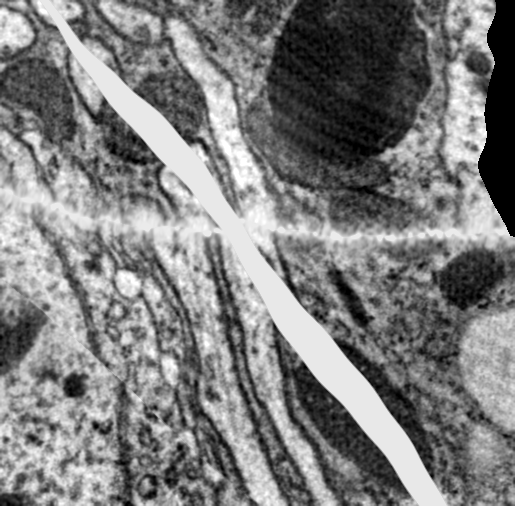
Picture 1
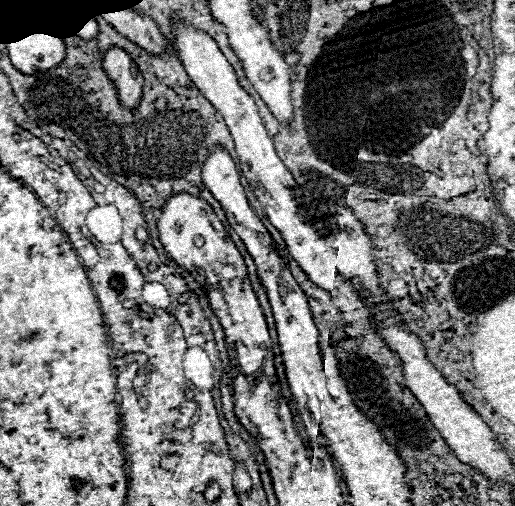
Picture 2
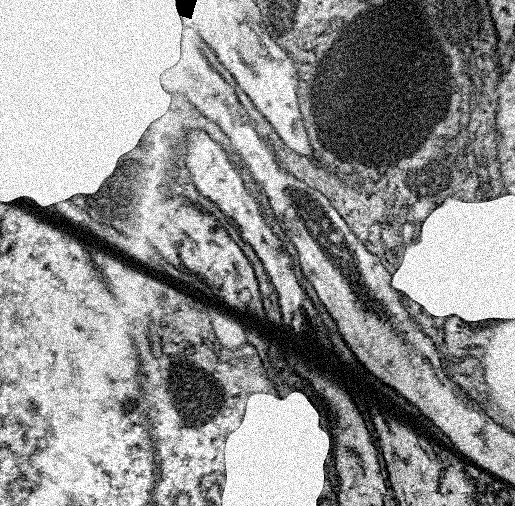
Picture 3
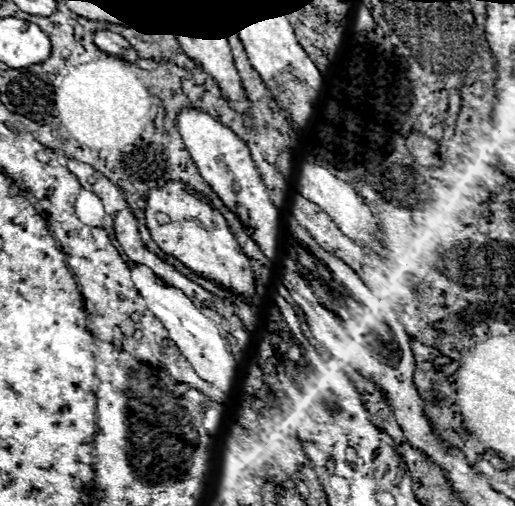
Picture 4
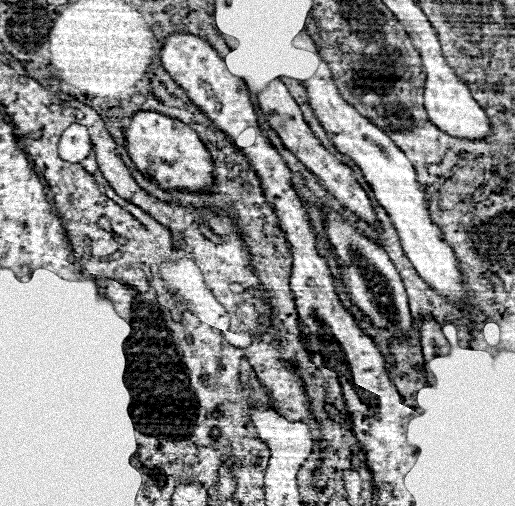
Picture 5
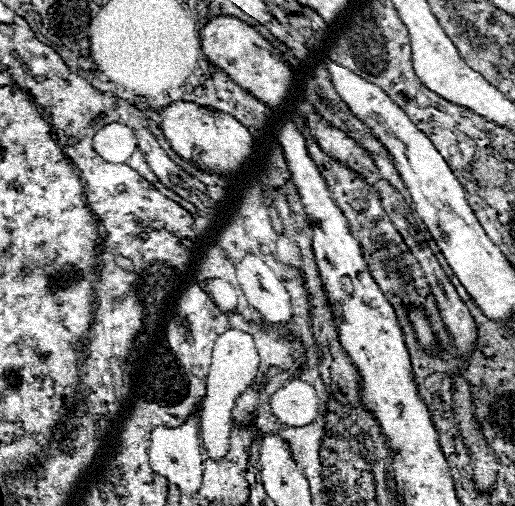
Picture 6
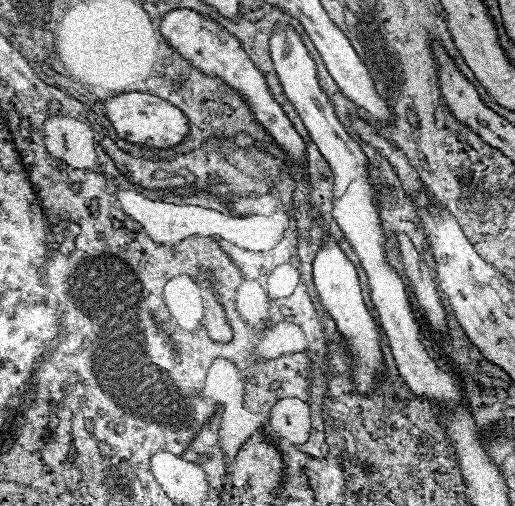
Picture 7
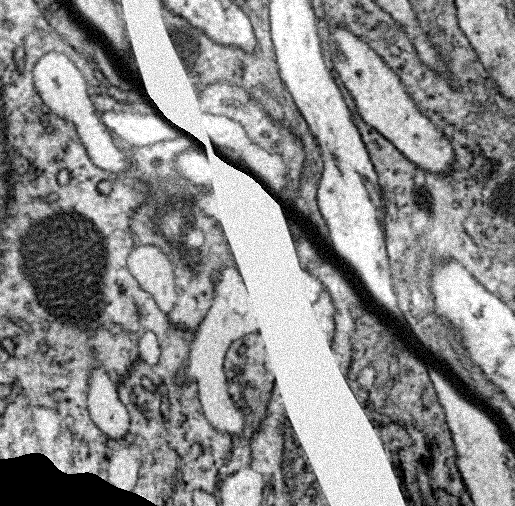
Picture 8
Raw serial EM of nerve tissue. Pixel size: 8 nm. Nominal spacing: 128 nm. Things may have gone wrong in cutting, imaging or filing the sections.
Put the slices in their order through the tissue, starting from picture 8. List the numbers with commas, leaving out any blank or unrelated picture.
8, 7, 6, 5, 4, 3, 2, 1

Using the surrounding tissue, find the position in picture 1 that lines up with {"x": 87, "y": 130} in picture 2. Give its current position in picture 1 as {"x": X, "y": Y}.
{"x": 46, "y": 110}

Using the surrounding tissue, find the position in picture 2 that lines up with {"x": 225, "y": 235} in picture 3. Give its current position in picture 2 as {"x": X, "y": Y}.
{"x": 222, "y": 221}

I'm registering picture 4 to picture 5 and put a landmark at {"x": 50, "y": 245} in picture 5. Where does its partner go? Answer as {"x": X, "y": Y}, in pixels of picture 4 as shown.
{"x": 58, "y": 304}

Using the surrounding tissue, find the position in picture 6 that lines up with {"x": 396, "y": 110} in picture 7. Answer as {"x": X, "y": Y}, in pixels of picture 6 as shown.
{"x": 374, "y": 68}

